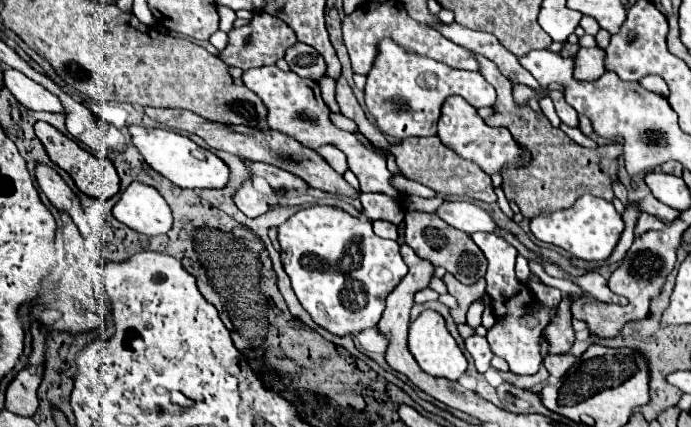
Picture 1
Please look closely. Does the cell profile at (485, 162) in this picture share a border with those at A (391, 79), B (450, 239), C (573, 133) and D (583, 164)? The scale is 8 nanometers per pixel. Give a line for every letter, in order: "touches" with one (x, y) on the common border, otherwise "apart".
A: touches (445, 102)
B: apart
C: apart
D: touches (514, 140)

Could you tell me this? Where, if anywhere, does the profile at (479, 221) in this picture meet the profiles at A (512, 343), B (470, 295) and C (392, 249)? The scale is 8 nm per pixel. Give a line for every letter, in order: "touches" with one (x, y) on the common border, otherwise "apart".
A: touches (483, 232)
B: apart
C: apart

